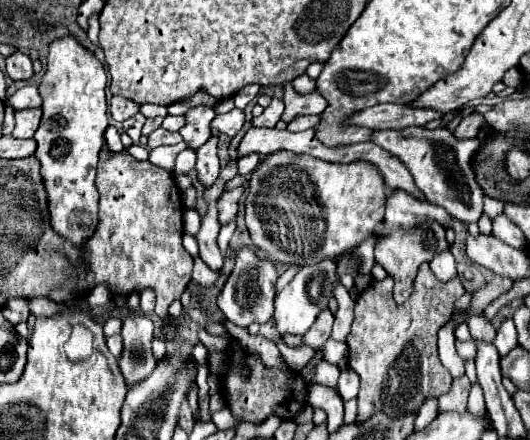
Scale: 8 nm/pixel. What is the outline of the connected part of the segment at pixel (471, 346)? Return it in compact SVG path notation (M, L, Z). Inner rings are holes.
M469 339L469 341L455 341L457 343L457 351L459 351L459 355L463 357L463 359L475 359L475 349L477 349L477 343L473 341L473 339Z

